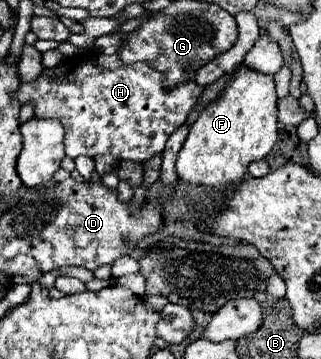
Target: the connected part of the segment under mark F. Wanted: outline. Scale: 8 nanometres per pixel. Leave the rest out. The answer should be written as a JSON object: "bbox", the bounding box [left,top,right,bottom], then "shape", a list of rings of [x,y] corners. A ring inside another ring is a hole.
{"bbox":[175,64,279,190],"shape":[[[239,64],[235,70],[237,70],[237,76],[233,78],[233,82],[227,84],[227,90],[223,92],[223,96],[217,102],[211,102],[199,114],[199,118],[191,126],[191,132],[189,132],[183,148],[177,154],[177,162],[175,162],[177,176],[185,184],[195,184],[205,190],[223,190],[227,186],[239,184],[247,174],[247,166],[255,160],[265,158],[271,152],[271,148],[279,142],[277,94],[275,94],[273,76],[261,74],[243,64]]]}

